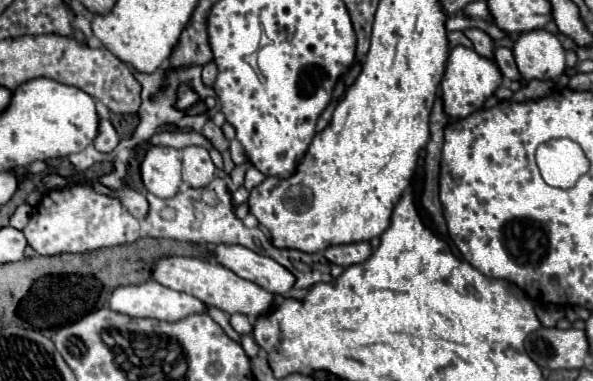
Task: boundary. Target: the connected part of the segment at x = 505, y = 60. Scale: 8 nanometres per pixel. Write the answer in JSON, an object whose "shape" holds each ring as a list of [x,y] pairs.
{"shape":[[[496,47],[496,49],[494,49],[494,61],[496,61],[496,65],[500,67],[500,71],[502,71],[502,75],[504,75],[506,79],[510,79],[510,81],[520,81],[520,79],[522,79],[520,73],[518,73],[518,69],[516,69],[514,55],[512,55],[510,49],[506,49],[506,47]]]}

